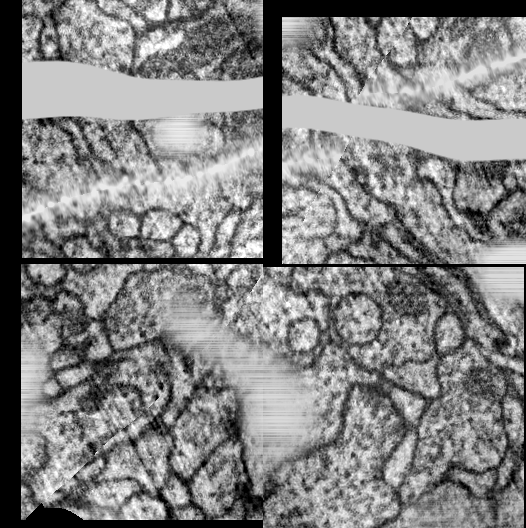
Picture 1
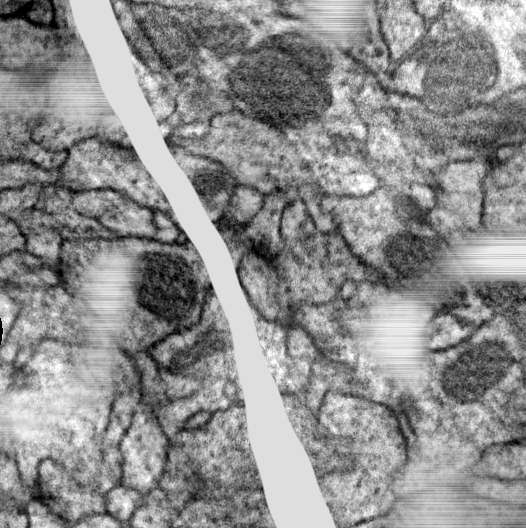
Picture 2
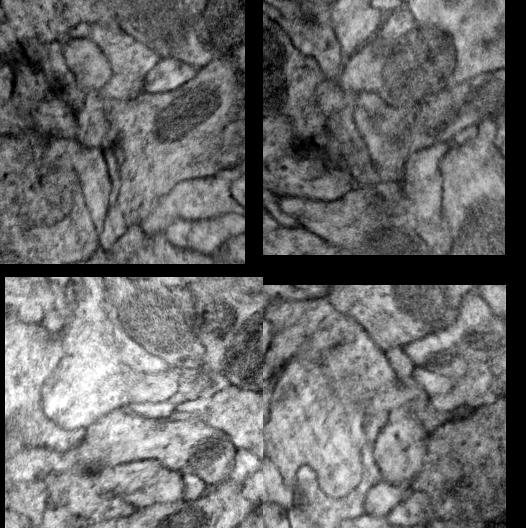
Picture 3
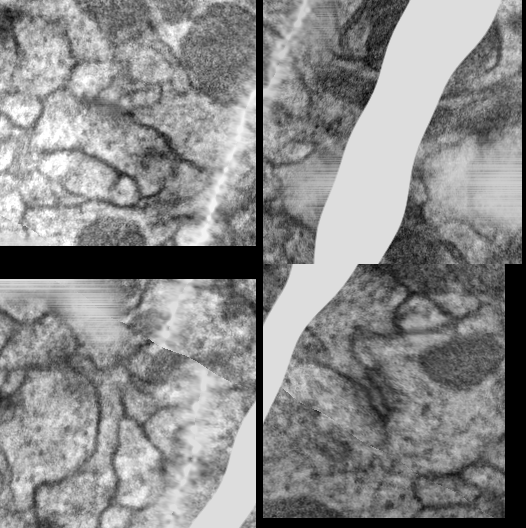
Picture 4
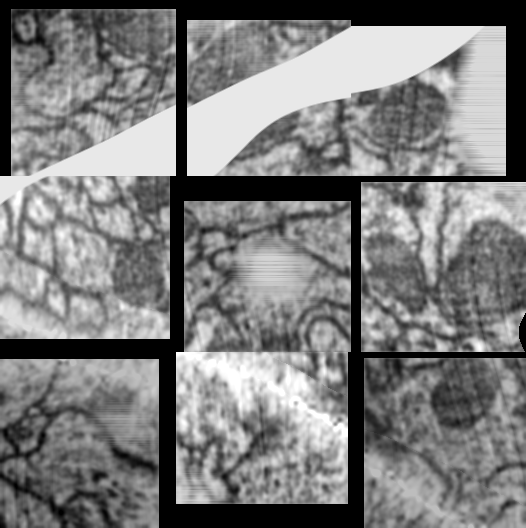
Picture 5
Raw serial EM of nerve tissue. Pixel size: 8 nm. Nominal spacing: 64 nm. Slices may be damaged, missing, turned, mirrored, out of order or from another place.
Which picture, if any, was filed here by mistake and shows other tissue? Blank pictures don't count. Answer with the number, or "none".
none

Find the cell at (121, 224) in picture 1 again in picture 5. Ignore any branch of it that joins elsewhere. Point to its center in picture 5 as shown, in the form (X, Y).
(98, 186)

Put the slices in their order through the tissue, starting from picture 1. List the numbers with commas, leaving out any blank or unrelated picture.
1, 4, 2, 3, 5

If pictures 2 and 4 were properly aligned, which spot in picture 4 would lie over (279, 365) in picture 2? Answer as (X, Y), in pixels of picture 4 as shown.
(212, 331)

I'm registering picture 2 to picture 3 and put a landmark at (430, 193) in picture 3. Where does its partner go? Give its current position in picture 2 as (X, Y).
(469, 208)

